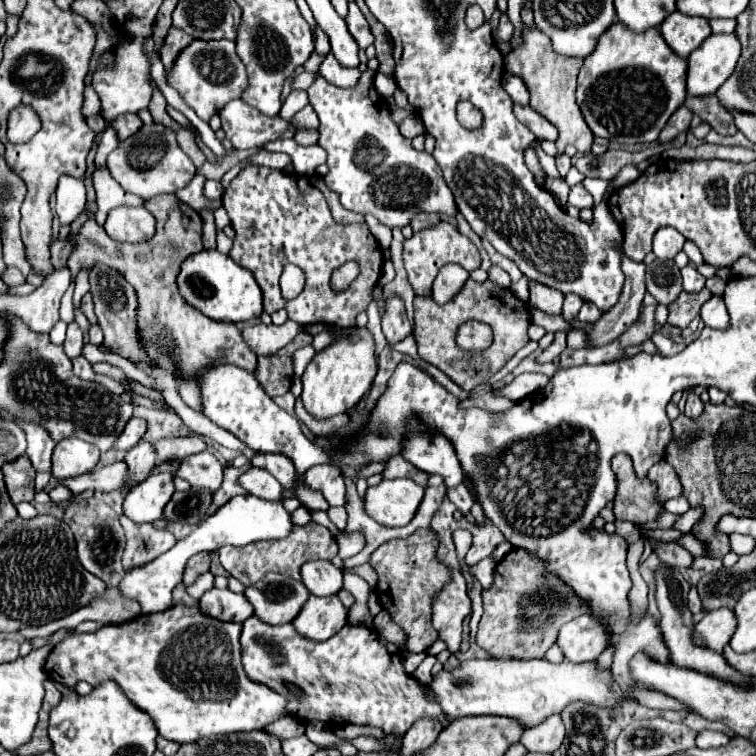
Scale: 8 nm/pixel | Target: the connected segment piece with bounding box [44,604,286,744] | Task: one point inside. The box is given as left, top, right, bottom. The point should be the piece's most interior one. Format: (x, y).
(185, 669)

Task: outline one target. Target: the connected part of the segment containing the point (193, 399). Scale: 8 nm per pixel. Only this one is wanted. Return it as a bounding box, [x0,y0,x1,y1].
[176,376,202,414]

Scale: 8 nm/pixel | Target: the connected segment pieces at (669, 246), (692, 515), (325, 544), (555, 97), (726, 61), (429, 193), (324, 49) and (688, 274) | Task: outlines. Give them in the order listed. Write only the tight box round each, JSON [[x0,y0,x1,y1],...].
[[654,228,686,260],[674,508,702,534],[218,522,338,586],[504,26,594,158],[686,34,740,96],[308,70,458,228],[314,28,330,56],[682,266,704,292]]

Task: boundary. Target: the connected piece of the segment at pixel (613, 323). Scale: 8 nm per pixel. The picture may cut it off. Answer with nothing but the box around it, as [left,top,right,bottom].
[588,256,646,348]

